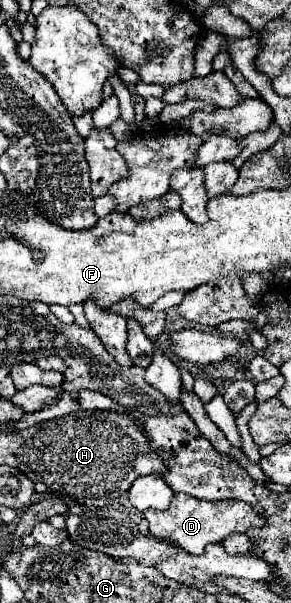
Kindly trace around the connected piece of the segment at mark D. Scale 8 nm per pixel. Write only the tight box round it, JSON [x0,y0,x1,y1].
[144,494,266,554]

